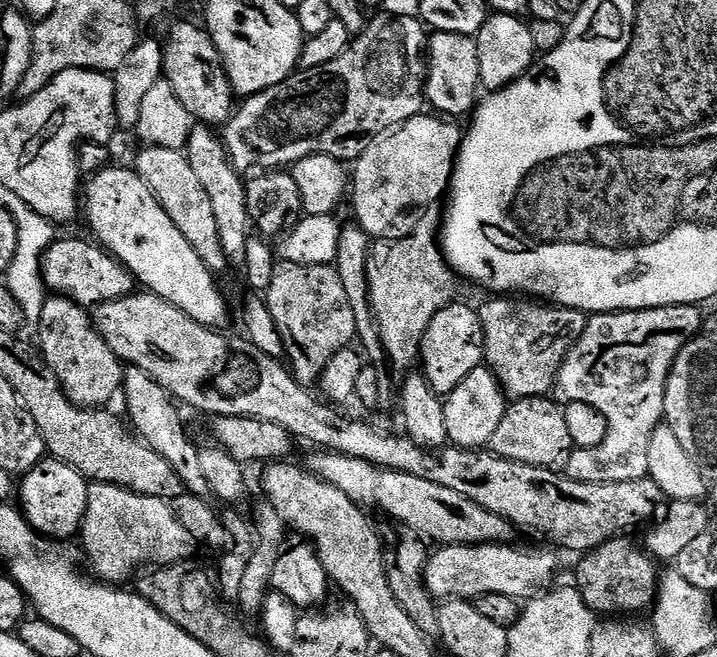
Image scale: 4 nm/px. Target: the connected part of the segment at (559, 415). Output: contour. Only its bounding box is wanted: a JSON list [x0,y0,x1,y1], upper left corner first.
[490,396,574,469]

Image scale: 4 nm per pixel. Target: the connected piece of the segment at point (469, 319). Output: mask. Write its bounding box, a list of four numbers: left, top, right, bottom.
[420,302,485,398]

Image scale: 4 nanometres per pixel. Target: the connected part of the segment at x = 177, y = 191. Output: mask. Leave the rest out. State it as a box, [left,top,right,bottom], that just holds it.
[134,146,230,274]

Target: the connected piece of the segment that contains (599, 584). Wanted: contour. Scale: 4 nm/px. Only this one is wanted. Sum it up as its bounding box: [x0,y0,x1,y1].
[575,538,662,618]

